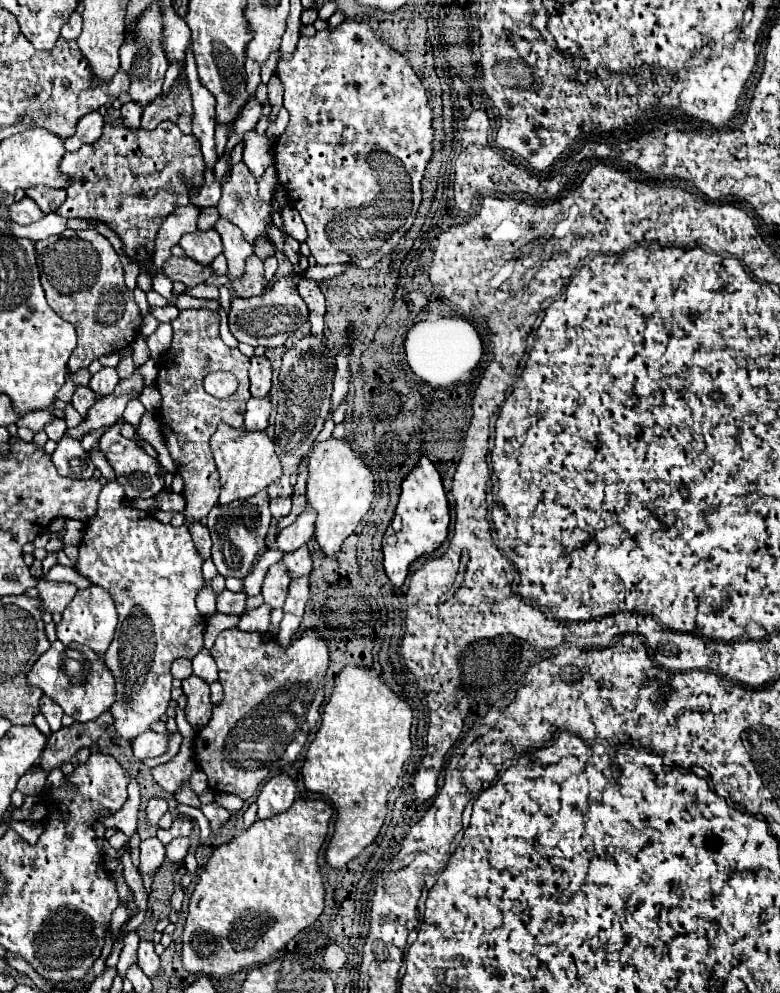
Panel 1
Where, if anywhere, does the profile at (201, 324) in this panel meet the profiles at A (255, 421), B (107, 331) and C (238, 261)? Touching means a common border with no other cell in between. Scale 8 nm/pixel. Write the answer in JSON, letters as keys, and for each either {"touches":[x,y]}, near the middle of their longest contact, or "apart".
{"A":{"touches":[245,411]},"B":"apart","C":"apart"}

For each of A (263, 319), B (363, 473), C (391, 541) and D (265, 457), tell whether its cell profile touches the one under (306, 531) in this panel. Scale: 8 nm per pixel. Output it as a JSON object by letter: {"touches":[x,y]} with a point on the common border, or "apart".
{"A":"apart","B":{"touches":[314,521]},"C":"apart","D":"apart"}

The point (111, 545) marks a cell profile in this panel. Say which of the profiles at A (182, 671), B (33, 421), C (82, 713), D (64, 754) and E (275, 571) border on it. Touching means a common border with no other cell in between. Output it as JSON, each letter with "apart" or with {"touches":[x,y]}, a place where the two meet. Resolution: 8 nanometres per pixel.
{"A":{"touches":[173,661]},"B":"apart","C":{"touches":[113,678]},"D":{"touches":[111,716]},"E":"apart"}

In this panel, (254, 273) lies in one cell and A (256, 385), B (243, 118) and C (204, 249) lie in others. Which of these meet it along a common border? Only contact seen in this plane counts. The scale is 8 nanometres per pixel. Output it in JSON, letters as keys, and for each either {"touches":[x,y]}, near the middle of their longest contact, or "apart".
{"A":"apart","B":"apart","C":"apart"}

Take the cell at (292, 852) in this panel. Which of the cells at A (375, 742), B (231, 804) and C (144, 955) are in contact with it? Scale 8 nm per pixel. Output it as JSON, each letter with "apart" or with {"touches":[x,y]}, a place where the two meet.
{"A":{"touches":[326,801]},"B":"apart","C":"apart"}

